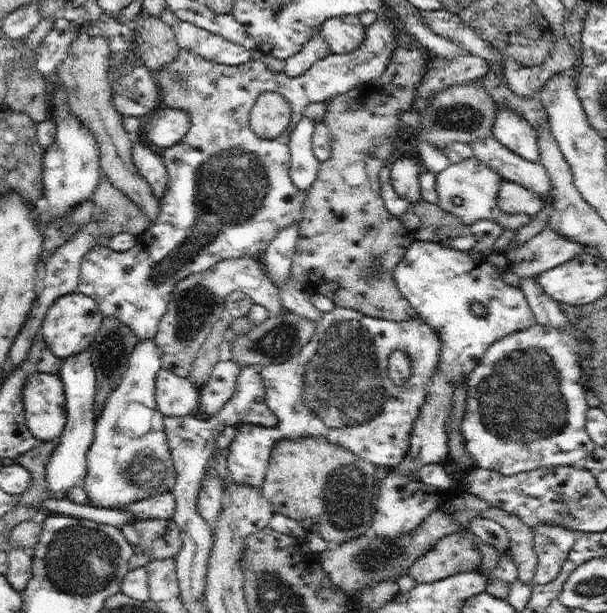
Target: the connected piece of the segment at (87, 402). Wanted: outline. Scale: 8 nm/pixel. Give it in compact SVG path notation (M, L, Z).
M90 348L65 358L58 374L65 391L66 425L58 447L46 465L46 482L50 488L50 497L62 493L66 498L68 490L87 475L87 453L95 436L96 417L93 410L97 385Z

